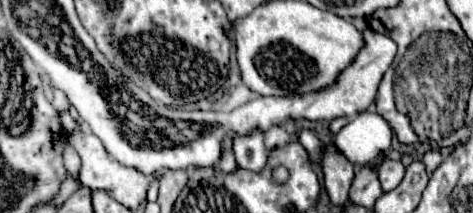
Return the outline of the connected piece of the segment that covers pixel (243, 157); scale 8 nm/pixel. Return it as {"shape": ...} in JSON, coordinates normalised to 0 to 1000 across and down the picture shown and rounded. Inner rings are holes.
{"shape":[[[533,606],[524,634],[490,643],[490,709],[499,728],[499,765],[512,793],[545,803],[562,775],[562,690],[558,634],[545,606]]]}

